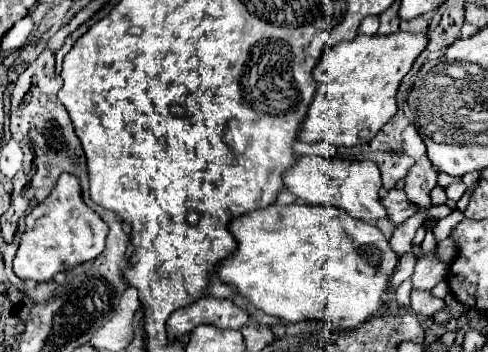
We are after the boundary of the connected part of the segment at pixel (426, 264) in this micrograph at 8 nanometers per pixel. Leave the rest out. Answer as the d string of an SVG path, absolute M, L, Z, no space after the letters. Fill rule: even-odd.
M433 218L431 226L427 228L425 240L421 242L423 254L417 258L417 270L411 276L413 288L417 288L417 290L431 290L435 284L439 284L441 280L447 278L449 266L445 262L437 260L437 256L435 256L435 252L437 252L437 240L433 236L435 224L437 224L437 218Z

